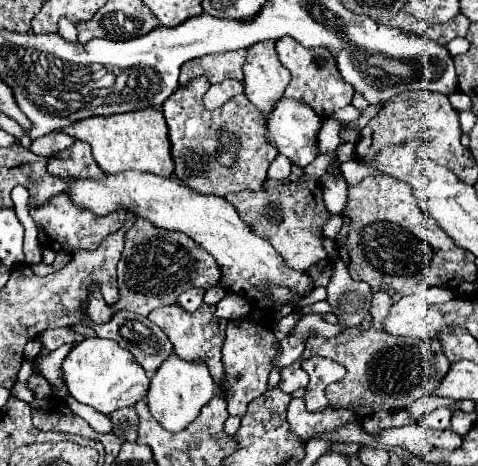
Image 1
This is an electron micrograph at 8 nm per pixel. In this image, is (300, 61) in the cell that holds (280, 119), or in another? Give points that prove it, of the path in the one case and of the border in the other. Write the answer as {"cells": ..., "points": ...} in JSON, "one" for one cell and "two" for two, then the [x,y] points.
{"cells":"two","points":[[284,97],[287,97],[288,99],[295,99],[296,101],[301,101],[302,103],[309,105],[323,119]]}

